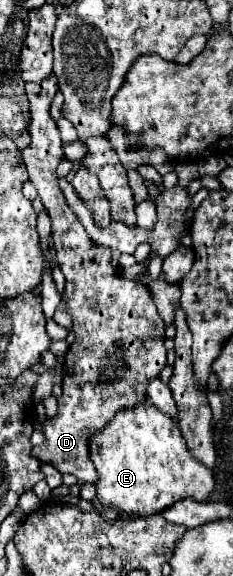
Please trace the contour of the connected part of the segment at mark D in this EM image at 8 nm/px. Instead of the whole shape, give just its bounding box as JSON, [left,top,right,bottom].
[22,73,166,483]

